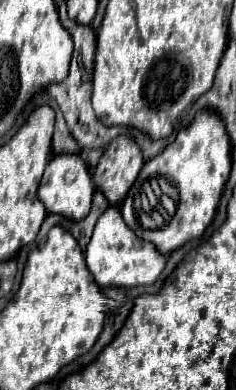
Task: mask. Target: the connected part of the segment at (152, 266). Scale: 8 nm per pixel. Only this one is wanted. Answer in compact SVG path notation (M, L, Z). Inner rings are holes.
M107 208L93 230L93 236L87 244L85 262L89 272L93 274L99 286L117 286L117 288L131 288L131 286L149 286L155 284L159 274L165 268L165 256L155 250L153 244L139 240L135 232L123 222L121 212L117 208Z

